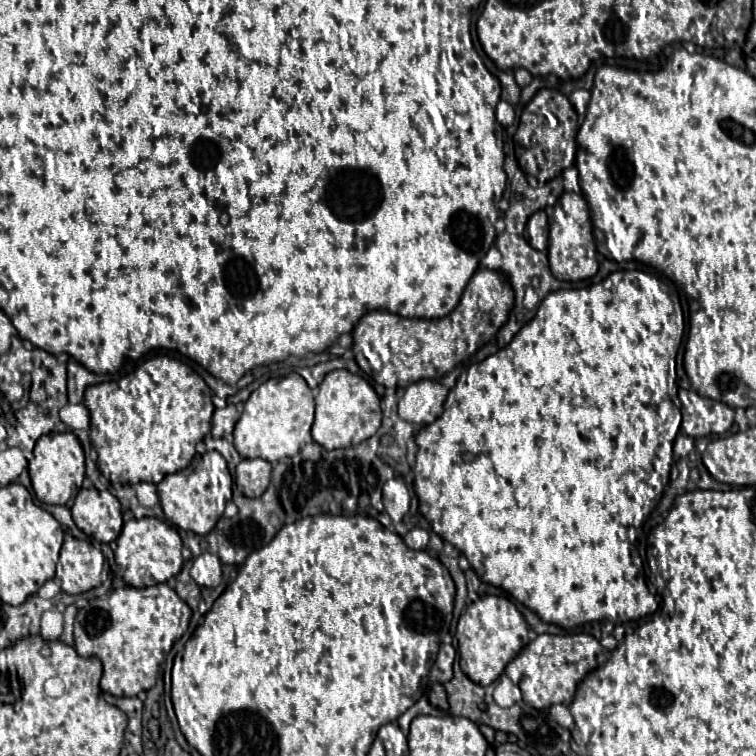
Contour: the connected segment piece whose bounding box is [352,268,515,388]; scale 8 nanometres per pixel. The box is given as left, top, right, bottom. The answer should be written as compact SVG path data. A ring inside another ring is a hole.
M479 268L463 290L457 308L445 318L423 320L401 318L385 310L367 312L352 332L354 358L364 373L386 388L405 388L417 380L439 378L493 340L509 320L513 304L515 292L507 276L501 270Z

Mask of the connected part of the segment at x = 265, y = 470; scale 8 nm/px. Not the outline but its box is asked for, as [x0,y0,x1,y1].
[235,458,271,498]

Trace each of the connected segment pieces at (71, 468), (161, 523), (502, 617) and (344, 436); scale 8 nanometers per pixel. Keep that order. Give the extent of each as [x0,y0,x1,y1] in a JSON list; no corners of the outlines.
[[29,432,85,504],[115,518,183,588],[457,596,529,686],[313,370,381,450]]

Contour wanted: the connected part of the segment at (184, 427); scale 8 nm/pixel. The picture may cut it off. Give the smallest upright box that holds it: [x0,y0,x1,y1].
[85,356,215,486]

